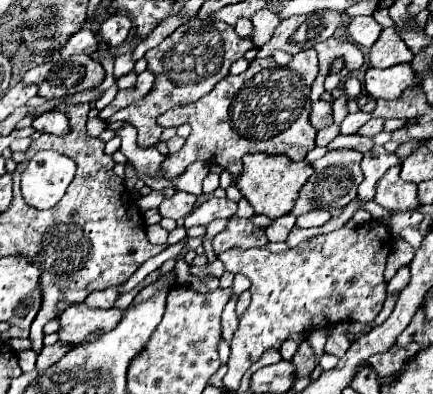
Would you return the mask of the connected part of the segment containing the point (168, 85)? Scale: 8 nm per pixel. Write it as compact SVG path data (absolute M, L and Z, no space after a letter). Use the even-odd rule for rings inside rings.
M191 18L187 24L179 26L173 34L169 34L157 48L147 50L145 60L147 68L157 76L157 82L147 98L129 104L109 118L109 122L125 120L133 124L139 132L139 146L149 148L155 146L163 128L157 126L157 116L167 110L183 104L197 102L201 96L209 94L213 86L229 74L229 68L235 60L239 60L247 50L253 48L251 38L241 38L233 26L219 20L199 20Z

